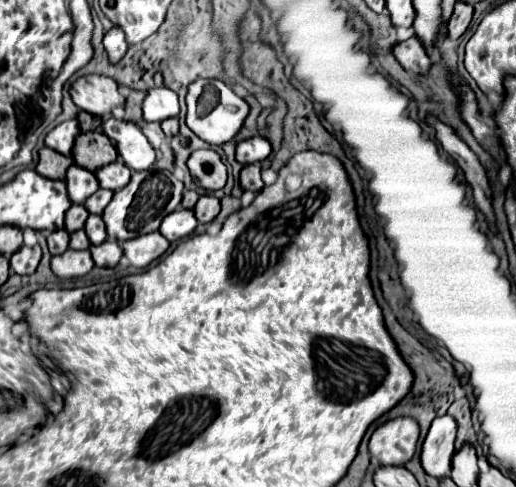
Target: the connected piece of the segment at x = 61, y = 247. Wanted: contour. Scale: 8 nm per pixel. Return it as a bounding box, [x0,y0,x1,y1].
[48,230,70,254]

